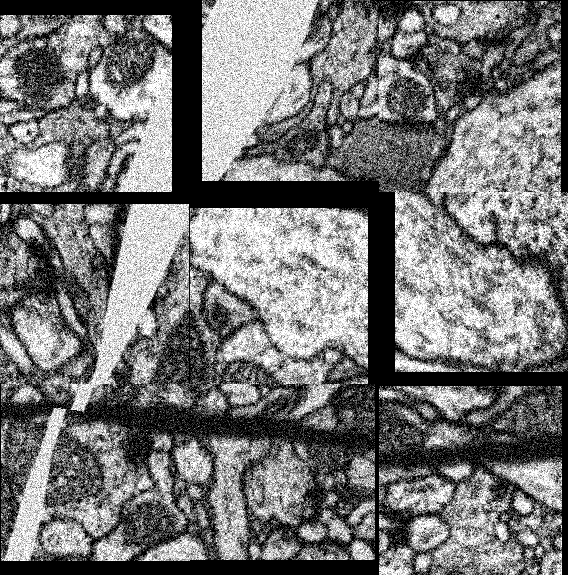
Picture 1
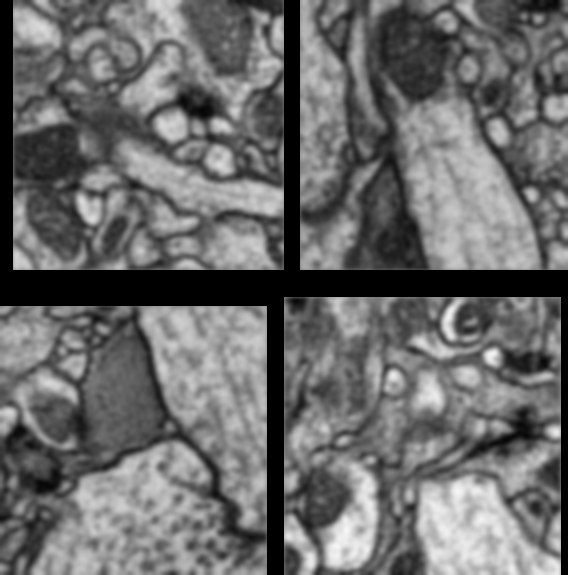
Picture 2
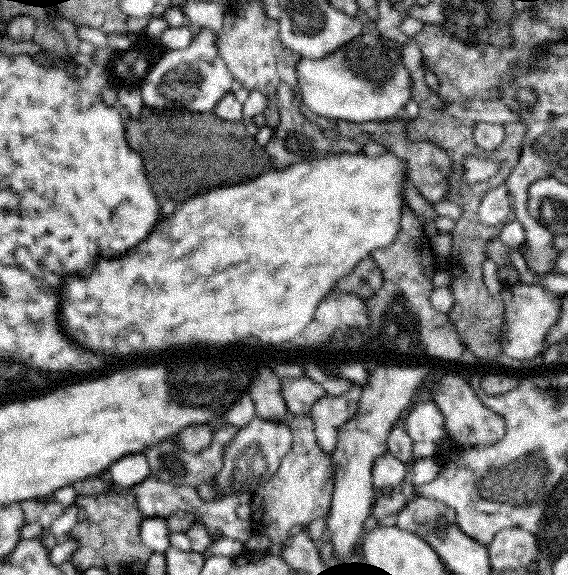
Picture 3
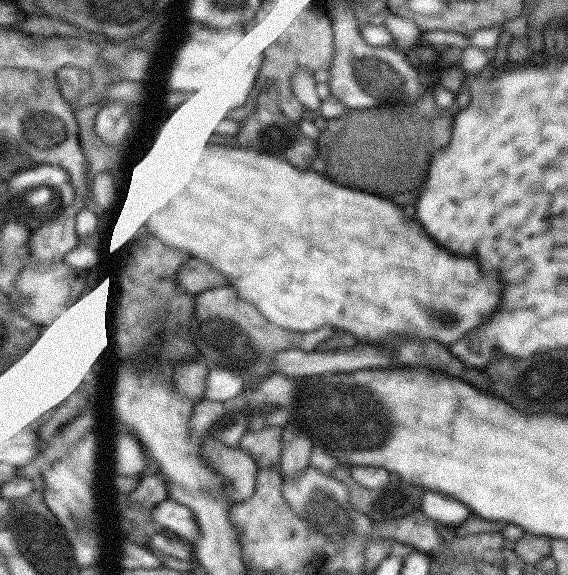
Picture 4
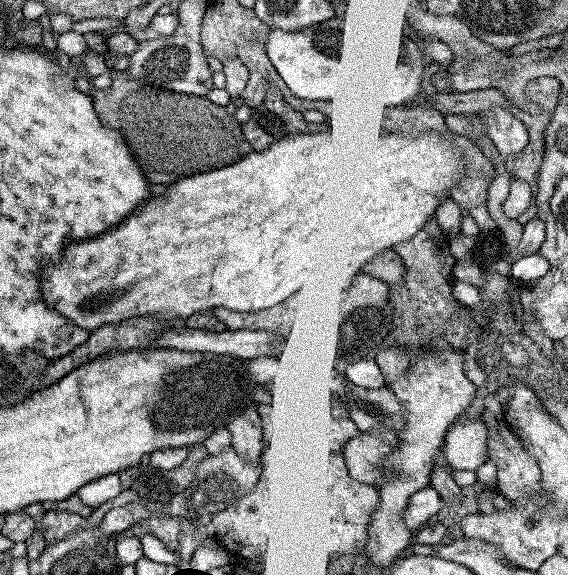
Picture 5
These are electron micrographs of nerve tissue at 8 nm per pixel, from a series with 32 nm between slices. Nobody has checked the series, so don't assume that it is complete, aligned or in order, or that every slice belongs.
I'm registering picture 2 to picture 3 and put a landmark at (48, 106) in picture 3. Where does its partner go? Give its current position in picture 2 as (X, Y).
(75, 546)

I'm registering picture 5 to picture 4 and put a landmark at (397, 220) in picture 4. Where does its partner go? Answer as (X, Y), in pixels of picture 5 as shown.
(170, 198)

